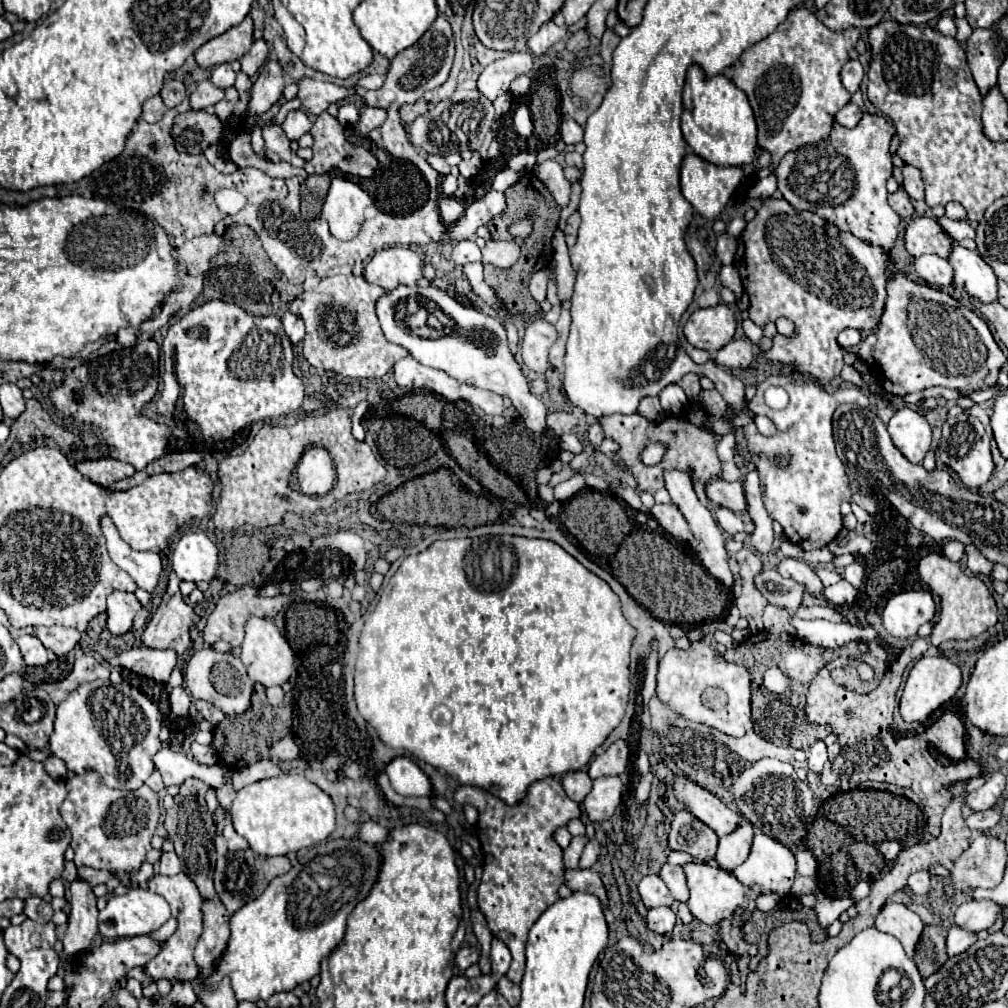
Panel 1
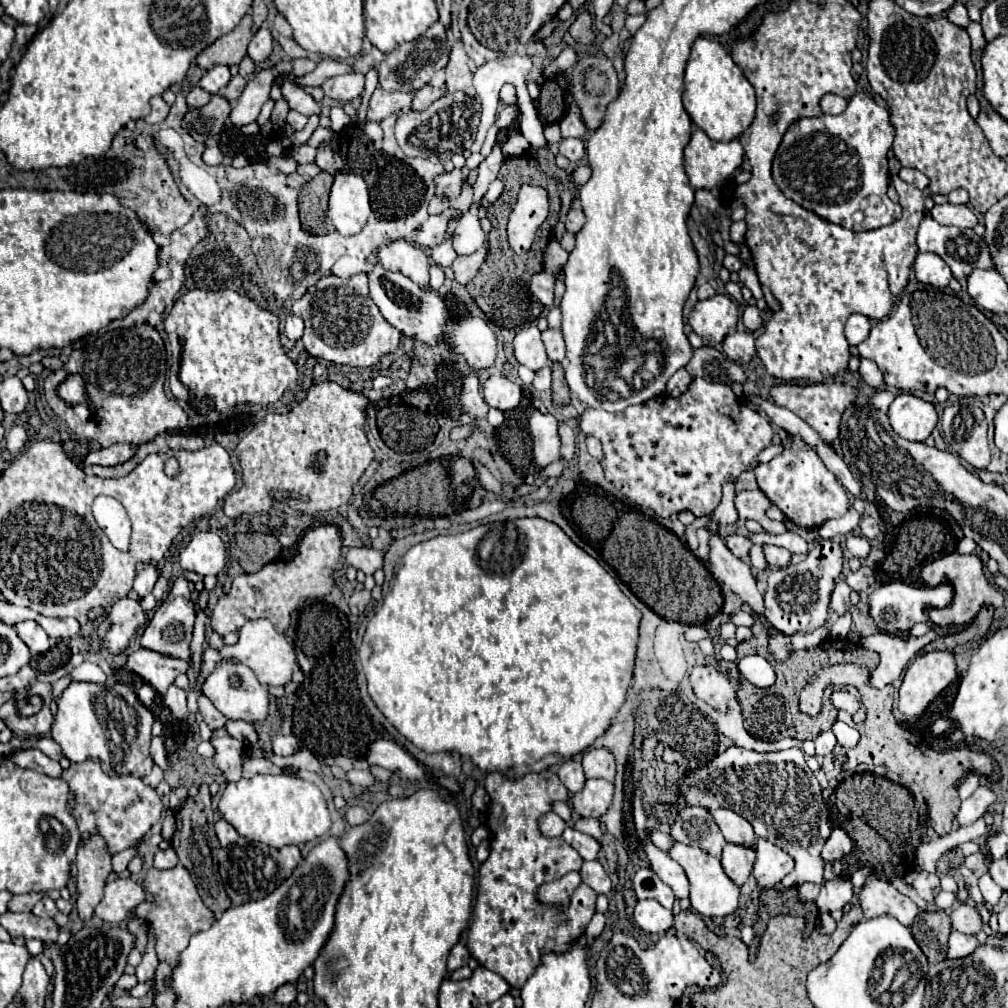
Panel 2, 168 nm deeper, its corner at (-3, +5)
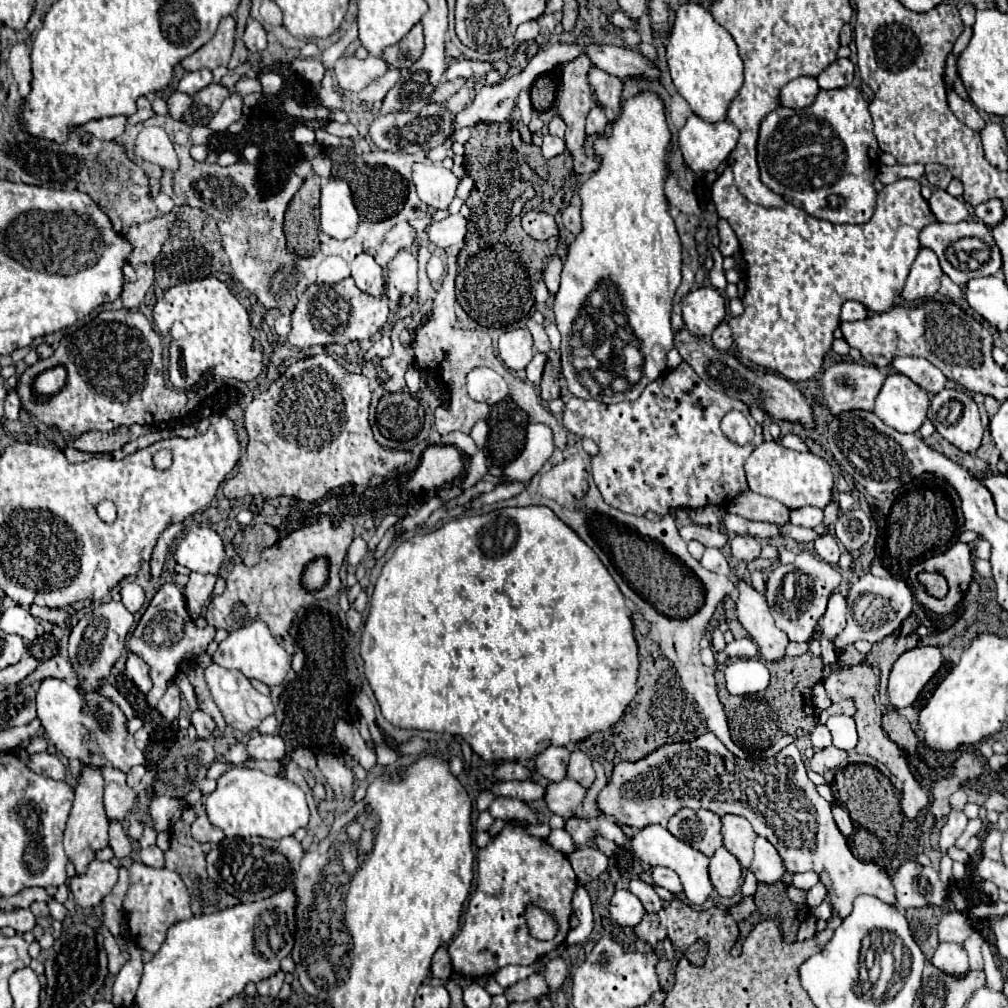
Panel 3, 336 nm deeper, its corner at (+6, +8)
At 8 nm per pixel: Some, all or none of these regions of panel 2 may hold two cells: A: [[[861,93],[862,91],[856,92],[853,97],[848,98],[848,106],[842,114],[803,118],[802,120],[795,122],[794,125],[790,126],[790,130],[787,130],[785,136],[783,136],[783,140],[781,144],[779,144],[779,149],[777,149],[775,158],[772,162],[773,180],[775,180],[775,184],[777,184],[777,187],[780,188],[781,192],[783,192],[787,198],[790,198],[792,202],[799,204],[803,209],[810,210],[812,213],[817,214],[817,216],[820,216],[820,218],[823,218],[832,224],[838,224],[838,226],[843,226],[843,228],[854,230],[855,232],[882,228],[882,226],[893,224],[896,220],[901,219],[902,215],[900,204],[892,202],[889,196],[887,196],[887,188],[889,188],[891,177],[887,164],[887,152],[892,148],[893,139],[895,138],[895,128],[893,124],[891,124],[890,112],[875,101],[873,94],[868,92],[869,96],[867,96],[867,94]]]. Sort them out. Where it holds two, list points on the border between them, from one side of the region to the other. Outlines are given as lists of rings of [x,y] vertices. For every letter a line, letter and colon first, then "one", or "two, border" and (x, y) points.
A: one

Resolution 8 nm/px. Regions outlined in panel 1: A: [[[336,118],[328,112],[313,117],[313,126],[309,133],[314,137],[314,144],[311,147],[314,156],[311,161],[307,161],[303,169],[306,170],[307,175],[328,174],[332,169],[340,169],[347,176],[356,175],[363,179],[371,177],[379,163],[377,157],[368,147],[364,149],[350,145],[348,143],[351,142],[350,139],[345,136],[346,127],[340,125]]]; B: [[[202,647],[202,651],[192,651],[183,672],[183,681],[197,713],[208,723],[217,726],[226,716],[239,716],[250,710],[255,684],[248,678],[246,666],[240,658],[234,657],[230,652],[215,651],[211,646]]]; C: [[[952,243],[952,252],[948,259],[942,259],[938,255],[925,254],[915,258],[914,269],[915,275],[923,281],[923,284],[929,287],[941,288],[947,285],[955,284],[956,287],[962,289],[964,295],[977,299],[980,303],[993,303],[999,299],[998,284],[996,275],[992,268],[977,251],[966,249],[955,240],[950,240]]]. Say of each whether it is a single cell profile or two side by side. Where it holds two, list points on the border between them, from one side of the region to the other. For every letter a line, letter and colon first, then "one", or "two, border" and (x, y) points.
A: one
B: two, border (193, 701), (200, 699), (210, 702), (226, 715)
C: two, border (948, 260), (952, 267), (952, 281), (954, 283)

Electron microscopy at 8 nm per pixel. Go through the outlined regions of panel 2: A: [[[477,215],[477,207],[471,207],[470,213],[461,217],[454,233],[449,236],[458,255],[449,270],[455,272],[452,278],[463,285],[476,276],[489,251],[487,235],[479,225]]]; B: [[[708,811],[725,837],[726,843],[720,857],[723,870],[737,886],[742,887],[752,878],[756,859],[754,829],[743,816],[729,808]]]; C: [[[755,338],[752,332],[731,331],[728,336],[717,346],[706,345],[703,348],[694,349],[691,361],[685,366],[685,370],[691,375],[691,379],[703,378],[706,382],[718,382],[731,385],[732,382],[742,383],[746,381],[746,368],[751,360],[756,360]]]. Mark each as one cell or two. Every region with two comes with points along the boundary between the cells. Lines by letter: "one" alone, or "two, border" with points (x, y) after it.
A: two, border (486, 245), (468, 255), (458, 255)
B: two, border (726, 843), (731, 841), (753, 847)
C: two, border (720, 347), (730, 359), (745, 368)

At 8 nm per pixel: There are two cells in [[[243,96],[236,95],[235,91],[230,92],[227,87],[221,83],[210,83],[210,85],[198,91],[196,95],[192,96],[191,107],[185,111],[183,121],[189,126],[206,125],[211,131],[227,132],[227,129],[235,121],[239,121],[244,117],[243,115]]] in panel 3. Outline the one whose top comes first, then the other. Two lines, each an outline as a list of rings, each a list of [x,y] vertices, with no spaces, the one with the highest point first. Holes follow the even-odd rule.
[[[210,83],[192,96],[191,107],[185,111],[183,121],[191,127],[195,125],[207,126],[219,107],[222,106],[223,99],[230,97],[230,95],[230,90],[221,83]]]
[[[235,91],[231,92],[230,97],[223,99],[222,106],[208,122],[207,127],[215,132],[227,132],[227,129],[235,121],[239,121],[243,115],[243,96],[236,95]]]

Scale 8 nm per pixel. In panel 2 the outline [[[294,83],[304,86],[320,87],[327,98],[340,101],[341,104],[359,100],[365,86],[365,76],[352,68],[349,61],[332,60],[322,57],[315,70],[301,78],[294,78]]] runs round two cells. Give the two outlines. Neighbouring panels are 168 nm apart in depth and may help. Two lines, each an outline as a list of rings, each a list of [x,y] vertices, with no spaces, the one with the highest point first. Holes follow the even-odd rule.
[[[322,57],[321,63],[316,65],[313,72],[301,78],[294,78],[293,82],[303,84],[304,86],[320,87],[324,80],[349,73],[354,73],[351,62]]]
[[[357,71],[342,74],[323,81],[320,88],[327,98],[340,101],[341,104],[359,100],[365,86],[365,76]]]

